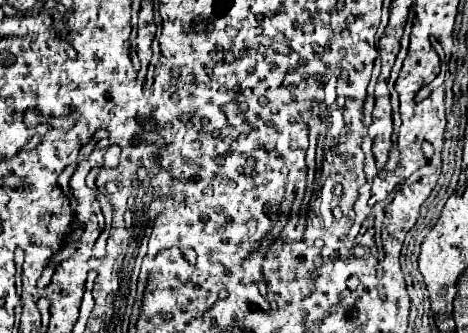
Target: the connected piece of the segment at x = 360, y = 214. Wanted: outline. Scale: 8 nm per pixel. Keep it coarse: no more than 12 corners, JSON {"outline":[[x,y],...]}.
{"outline":[[359,190],[354,205],[354,223],[362,223],[372,212],[368,205],[371,190]]}

